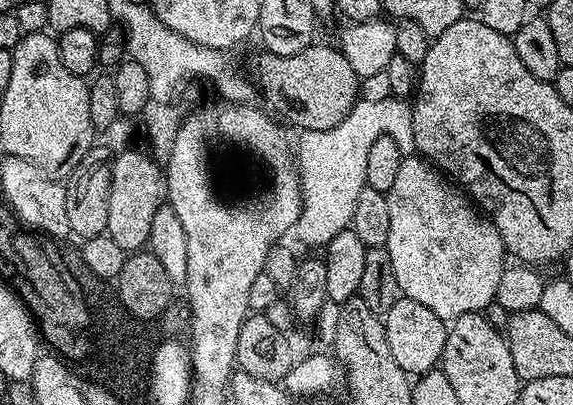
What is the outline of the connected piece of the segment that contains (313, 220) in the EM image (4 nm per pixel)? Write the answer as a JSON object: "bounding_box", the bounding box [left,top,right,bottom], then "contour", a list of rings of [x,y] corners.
{"bounding_box":[293,97,416,248],"contour":[[[389,97],[380,101],[359,100],[349,111],[348,115],[337,124],[335,128],[325,131],[302,131],[299,138],[299,154],[297,150],[297,169],[299,183],[303,193],[303,207],[299,222],[293,227],[294,233],[299,233],[299,238],[307,246],[326,248],[329,240],[337,236],[337,232],[348,229],[353,220],[353,211],[357,204],[357,196],[368,186],[366,180],[366,164],[368,163],[369,148],[379,136],[391,136],[397,142],[404,156],[416,153],[413,140],[413,116],[411,107],[404,99]]]}

